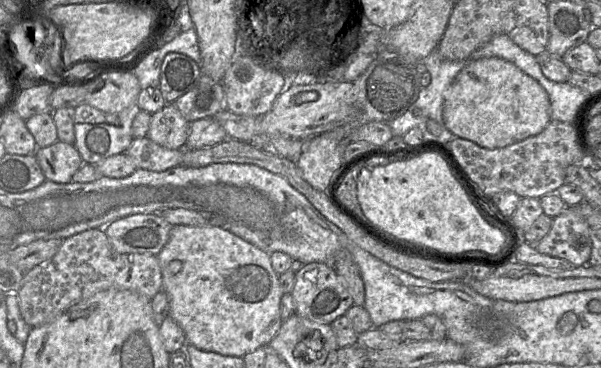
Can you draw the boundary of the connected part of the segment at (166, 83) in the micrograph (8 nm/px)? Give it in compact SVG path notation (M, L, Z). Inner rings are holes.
M181 53L168 54L162 63L159 89L166 103L174 103L194 88L201 76L201 68Z

